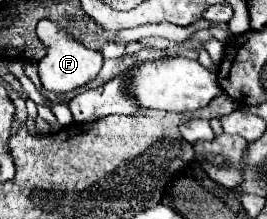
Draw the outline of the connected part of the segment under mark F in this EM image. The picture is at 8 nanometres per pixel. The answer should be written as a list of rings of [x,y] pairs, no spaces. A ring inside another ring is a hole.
[[[41,20],[37,24],[37,36],[47,46],[47,56],[39,62],[39,78],[45,90],[55,94],[67,94],[79,86],[85,86],[99,74],[103,56],[97,50],[89,50],[83,44],[75,42],[71,36],[59,30],[59,26],[55,26],[51,20]]]

